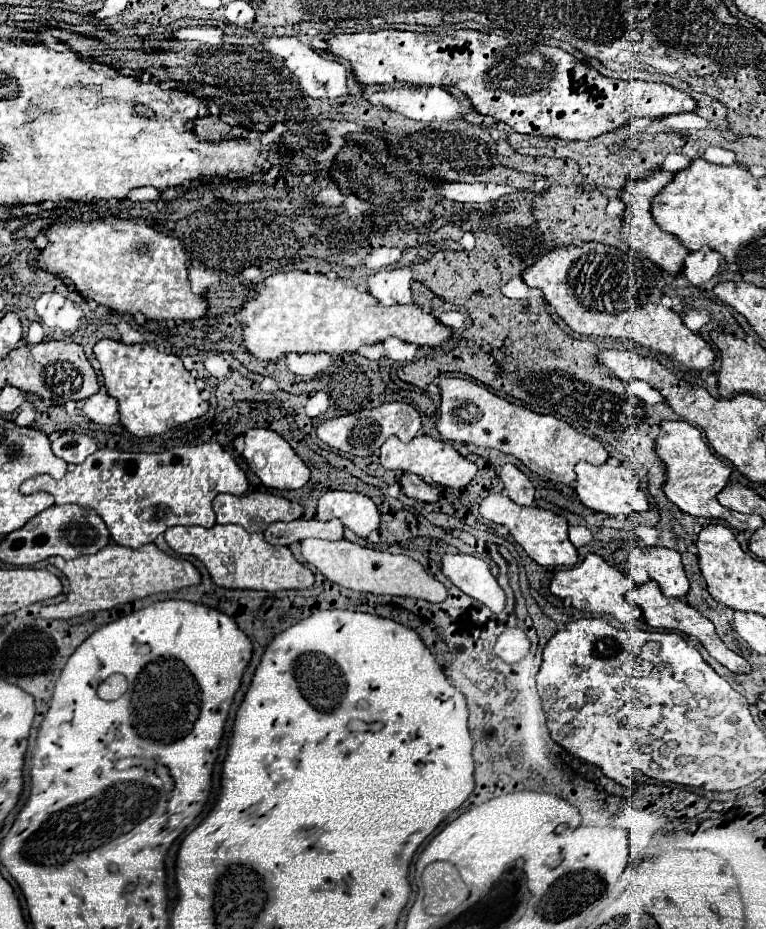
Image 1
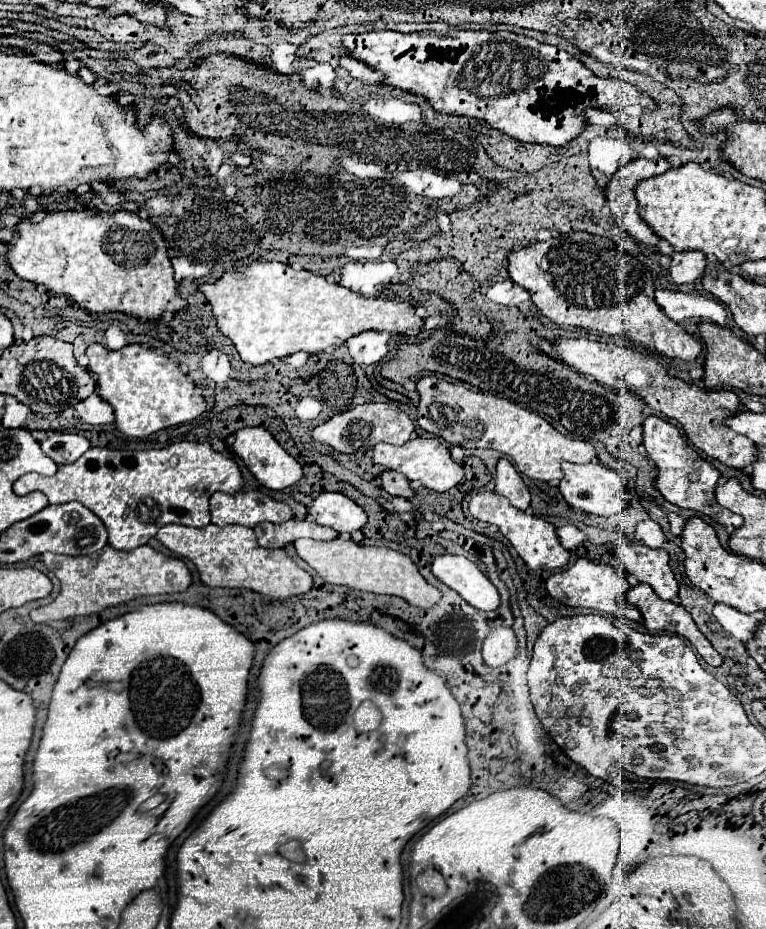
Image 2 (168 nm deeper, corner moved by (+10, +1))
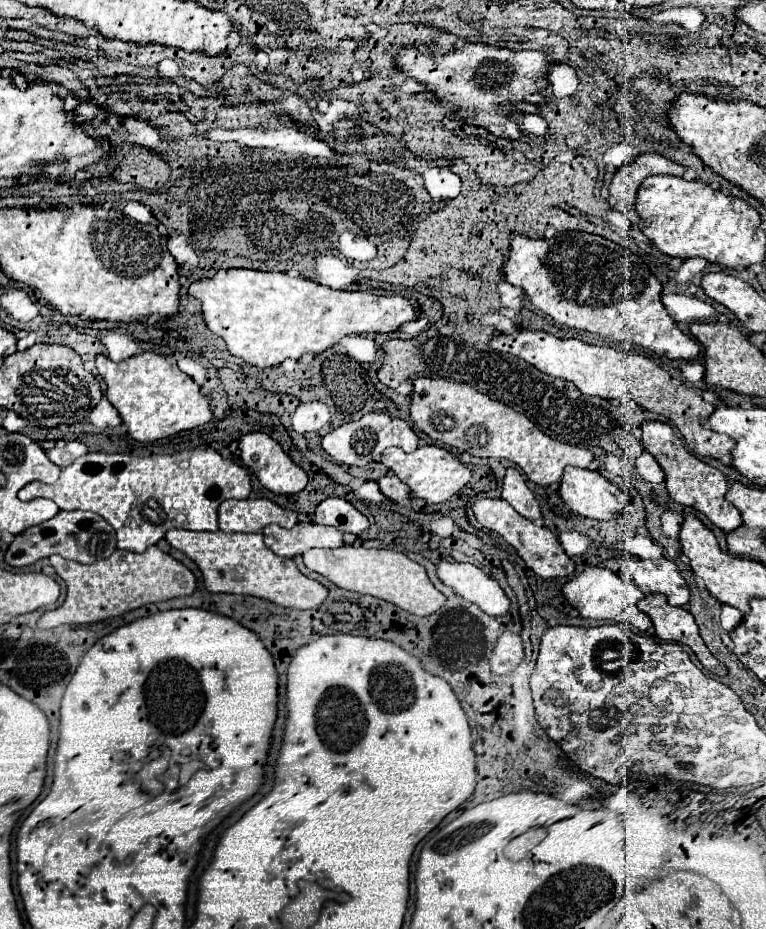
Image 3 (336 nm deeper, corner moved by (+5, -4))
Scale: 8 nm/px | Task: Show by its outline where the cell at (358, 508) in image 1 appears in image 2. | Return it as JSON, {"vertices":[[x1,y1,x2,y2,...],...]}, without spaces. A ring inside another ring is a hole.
{"vertices":[[320,493,314,499,310,517,314,523,332,527,338,533,352,533,362,529,368,521,364,509,342,493]]}

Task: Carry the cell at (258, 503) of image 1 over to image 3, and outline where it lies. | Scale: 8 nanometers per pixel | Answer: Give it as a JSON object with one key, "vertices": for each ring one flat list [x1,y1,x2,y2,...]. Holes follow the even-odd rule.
{"vertices":[[267,498,225,500,219,506,219,528,223,532,261,532,267,524,293,528,297,512,283,510]]}

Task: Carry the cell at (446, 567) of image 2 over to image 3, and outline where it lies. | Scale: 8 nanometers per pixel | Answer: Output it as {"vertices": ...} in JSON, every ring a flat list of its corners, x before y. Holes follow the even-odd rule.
{"vertices":[[441,562,437,566,437,576,445,586,453,588,455,594,477,604,489,616,501,616,509,610,511,602,501,586,475,564]]}

